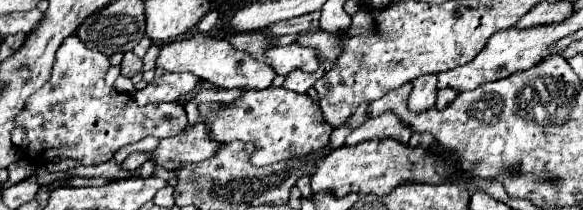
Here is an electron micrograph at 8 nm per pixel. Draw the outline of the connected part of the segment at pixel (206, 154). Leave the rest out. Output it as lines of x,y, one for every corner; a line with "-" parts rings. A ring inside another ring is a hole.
197,124
195,128
185,128
181,134
173,138
163,138
157,150
151,154
155,156
153,162
161,168
173,170
183,162
201,162
219,152
223,144
209,136
207,124

